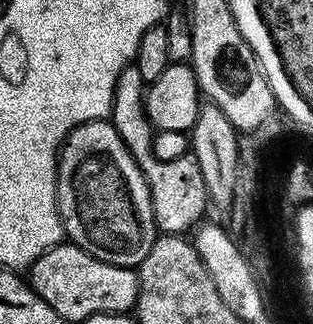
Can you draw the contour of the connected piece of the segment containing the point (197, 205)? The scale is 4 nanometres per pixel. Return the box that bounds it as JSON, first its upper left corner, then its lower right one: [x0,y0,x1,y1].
[108,64,208,235]

